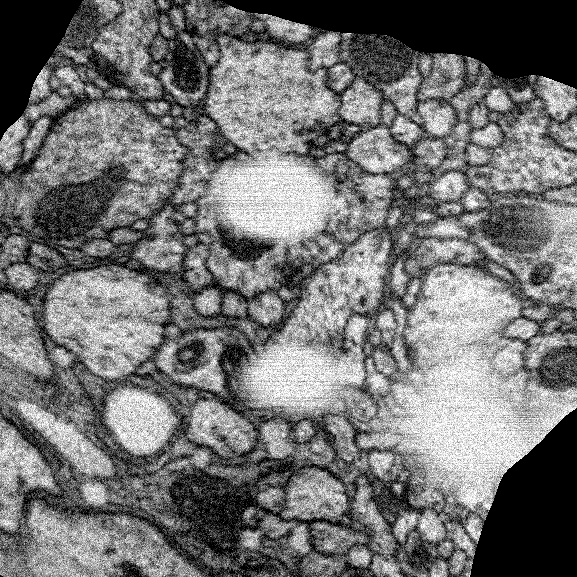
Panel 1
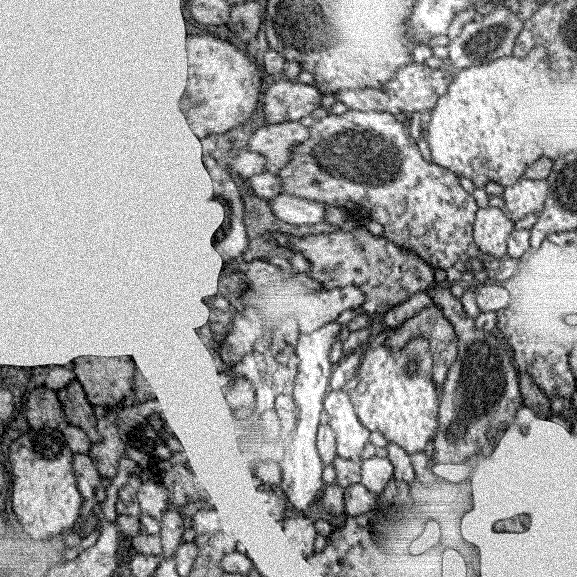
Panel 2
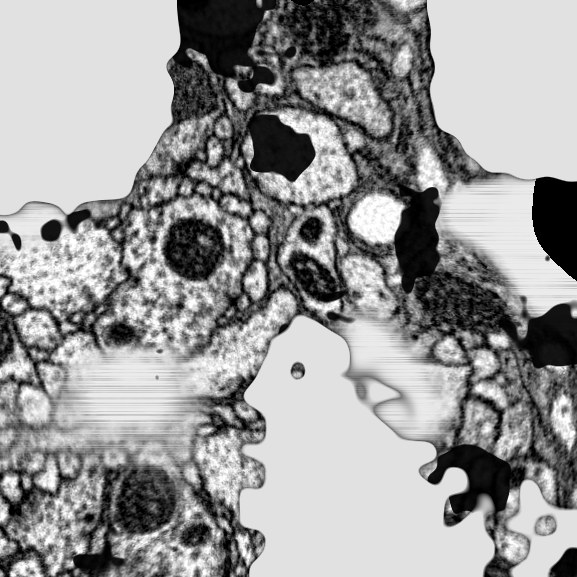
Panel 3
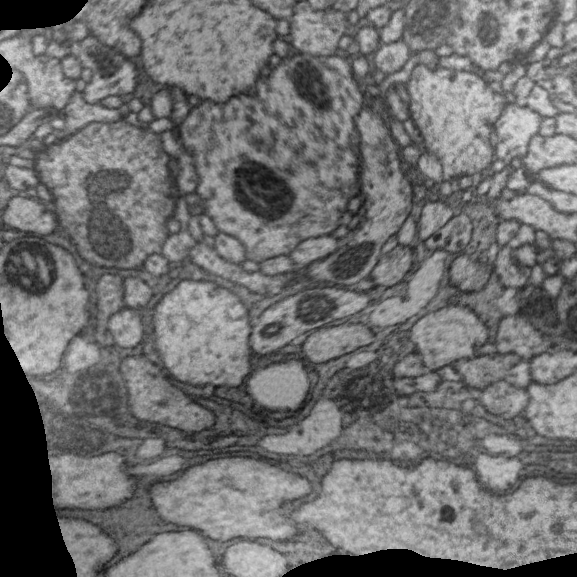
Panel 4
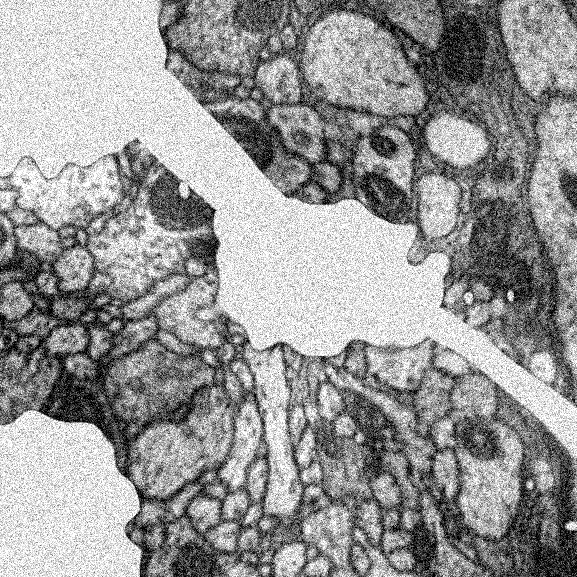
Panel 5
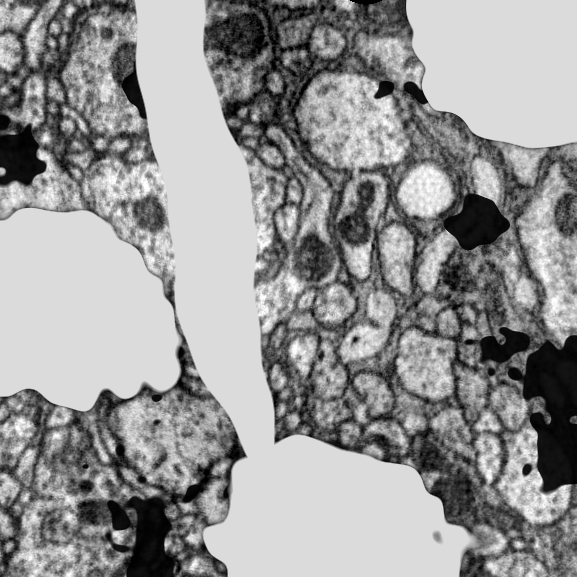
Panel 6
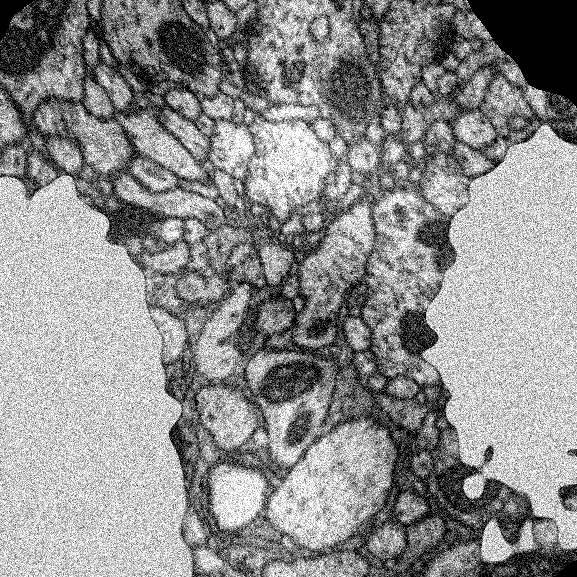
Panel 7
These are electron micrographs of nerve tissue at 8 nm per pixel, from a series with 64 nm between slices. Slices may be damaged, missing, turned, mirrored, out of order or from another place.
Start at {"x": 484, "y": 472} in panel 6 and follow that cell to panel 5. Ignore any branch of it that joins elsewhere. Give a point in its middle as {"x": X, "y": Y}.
{"x": 444, "y": 468}

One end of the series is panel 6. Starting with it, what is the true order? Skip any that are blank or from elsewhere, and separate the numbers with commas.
6, 4, 7, 3, 1, 2, 5

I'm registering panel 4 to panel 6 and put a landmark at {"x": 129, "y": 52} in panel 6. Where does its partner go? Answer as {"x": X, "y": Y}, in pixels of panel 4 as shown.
{"x": 91, "y": 190}

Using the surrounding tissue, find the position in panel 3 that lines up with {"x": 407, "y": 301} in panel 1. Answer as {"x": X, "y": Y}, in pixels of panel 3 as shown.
{"x": 231, "y": 428}

